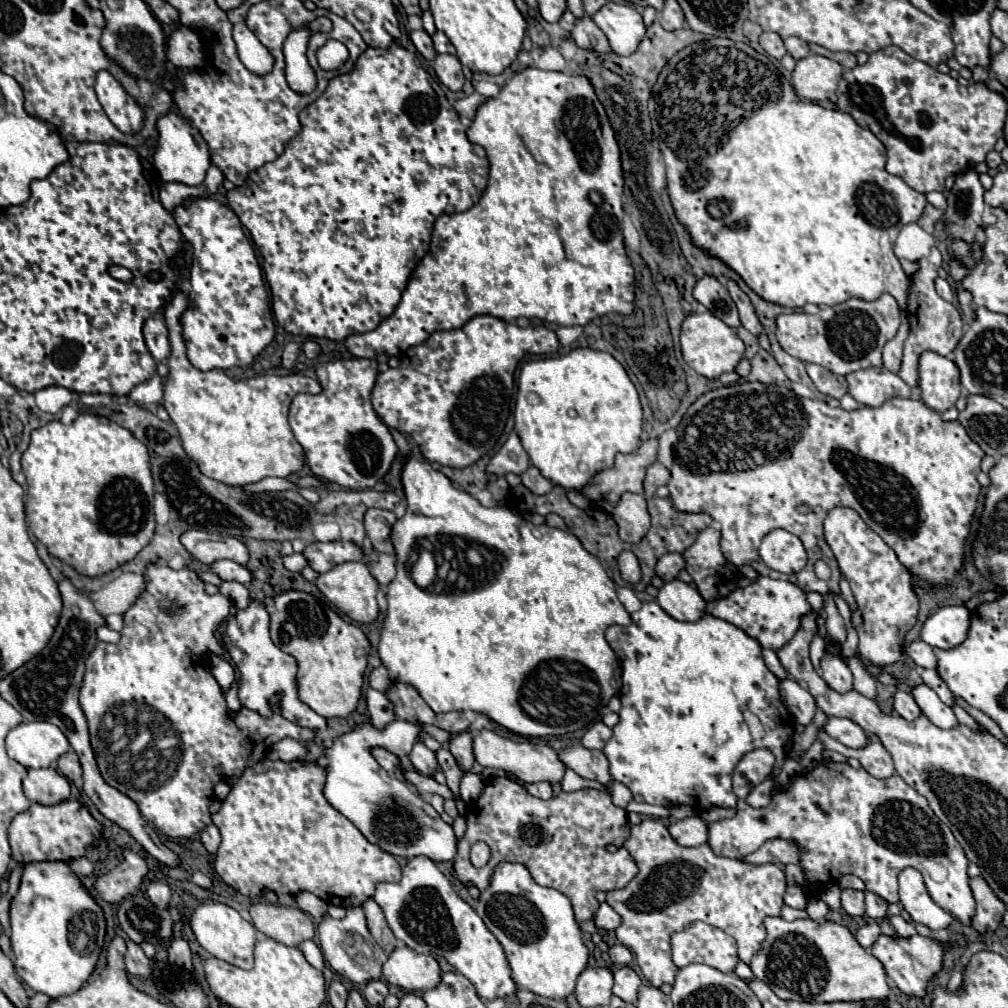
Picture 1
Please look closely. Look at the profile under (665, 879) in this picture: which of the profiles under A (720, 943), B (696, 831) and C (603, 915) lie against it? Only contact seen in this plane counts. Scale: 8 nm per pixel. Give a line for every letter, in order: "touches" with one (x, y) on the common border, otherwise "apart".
A: touches (709, 925)
B: touches (678, 843)
C: touches (617, 913)

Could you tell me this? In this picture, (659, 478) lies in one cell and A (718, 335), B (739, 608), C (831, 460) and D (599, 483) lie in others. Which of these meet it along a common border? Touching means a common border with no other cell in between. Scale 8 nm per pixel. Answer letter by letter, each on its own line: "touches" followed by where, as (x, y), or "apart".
A: apart
B: apart
C: touches (670, 477)
D: touches (644, 477)

